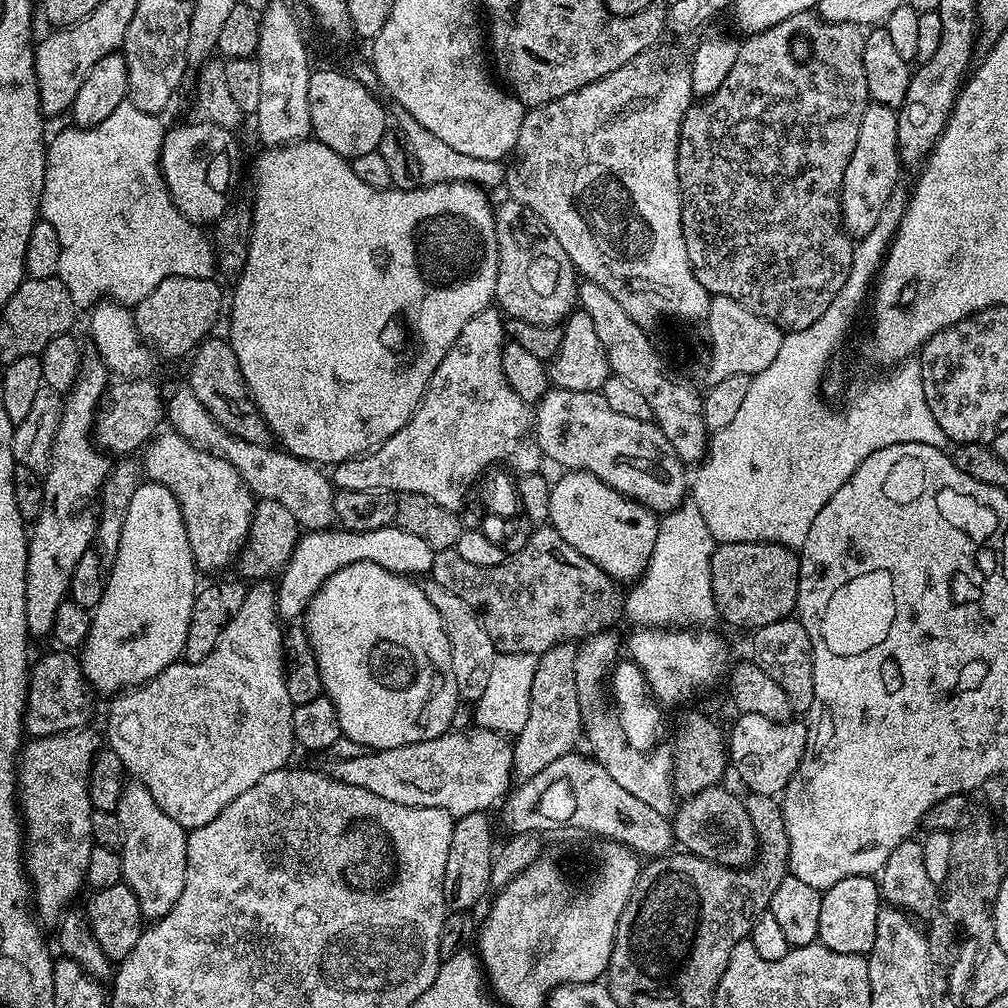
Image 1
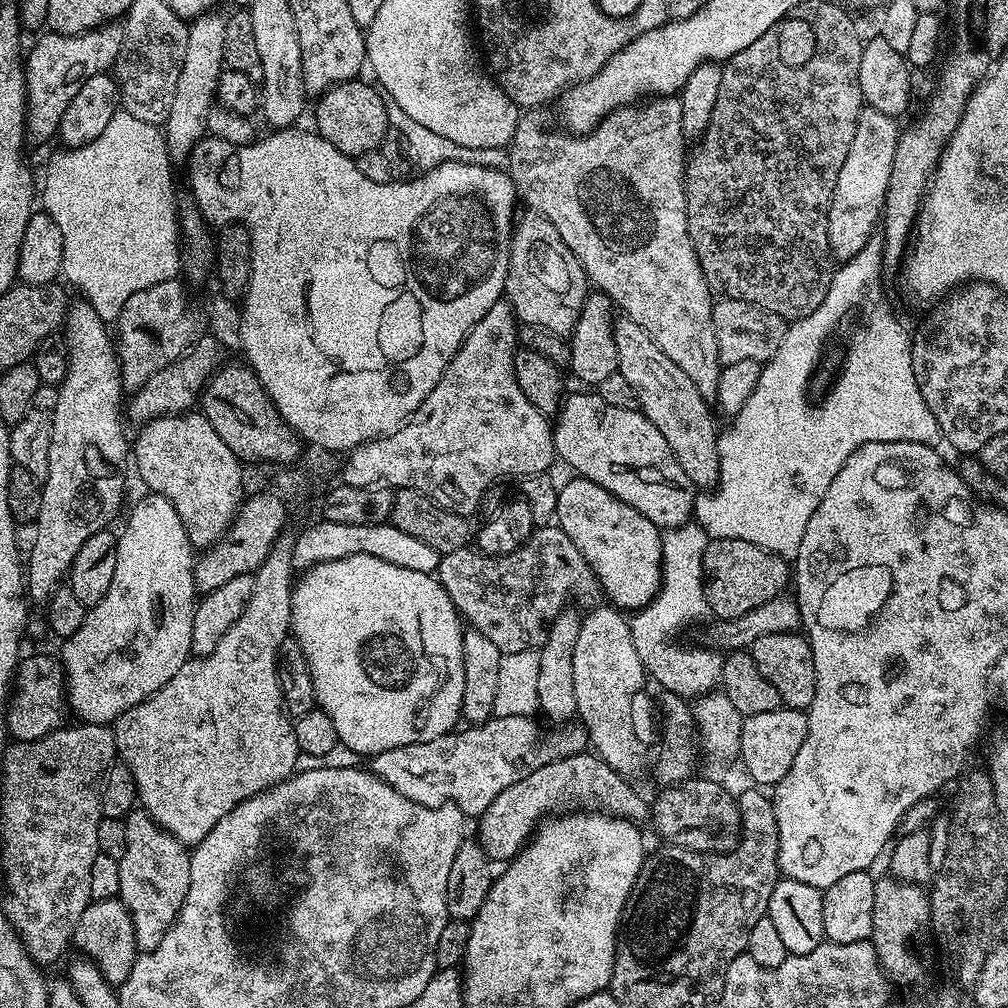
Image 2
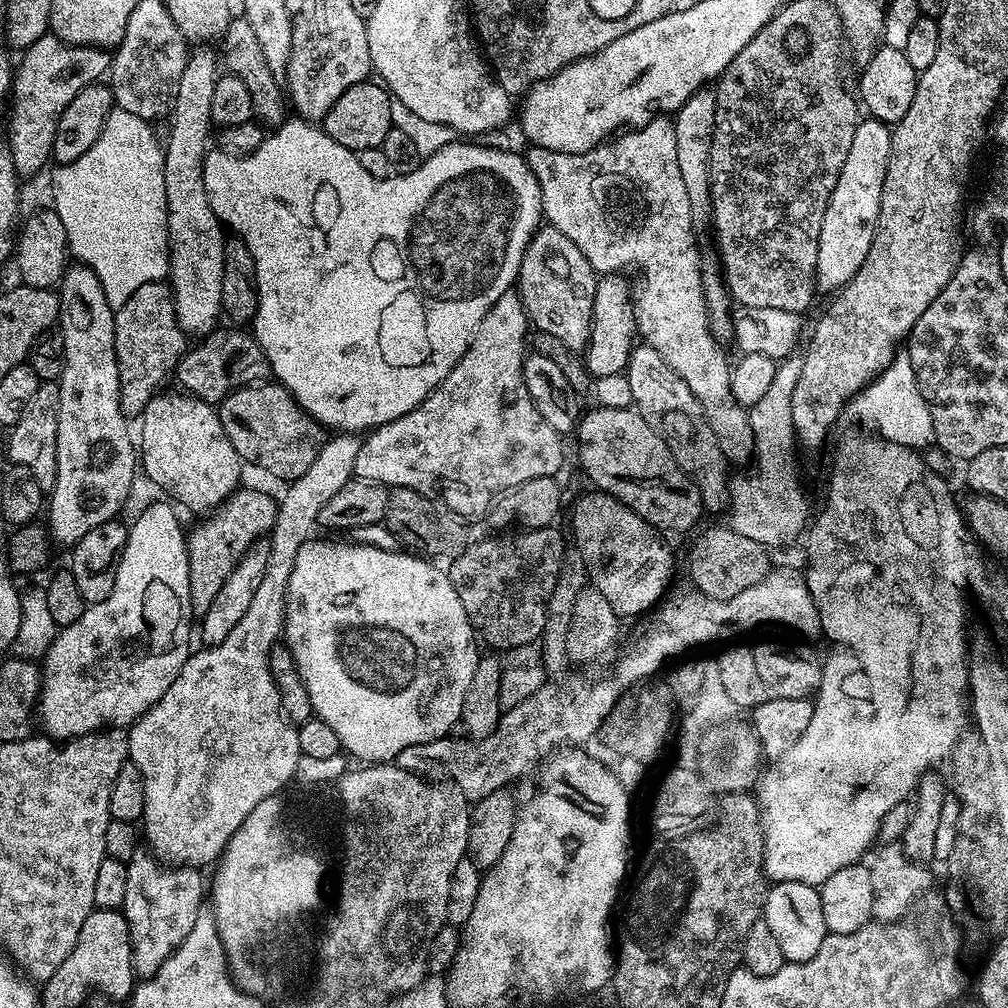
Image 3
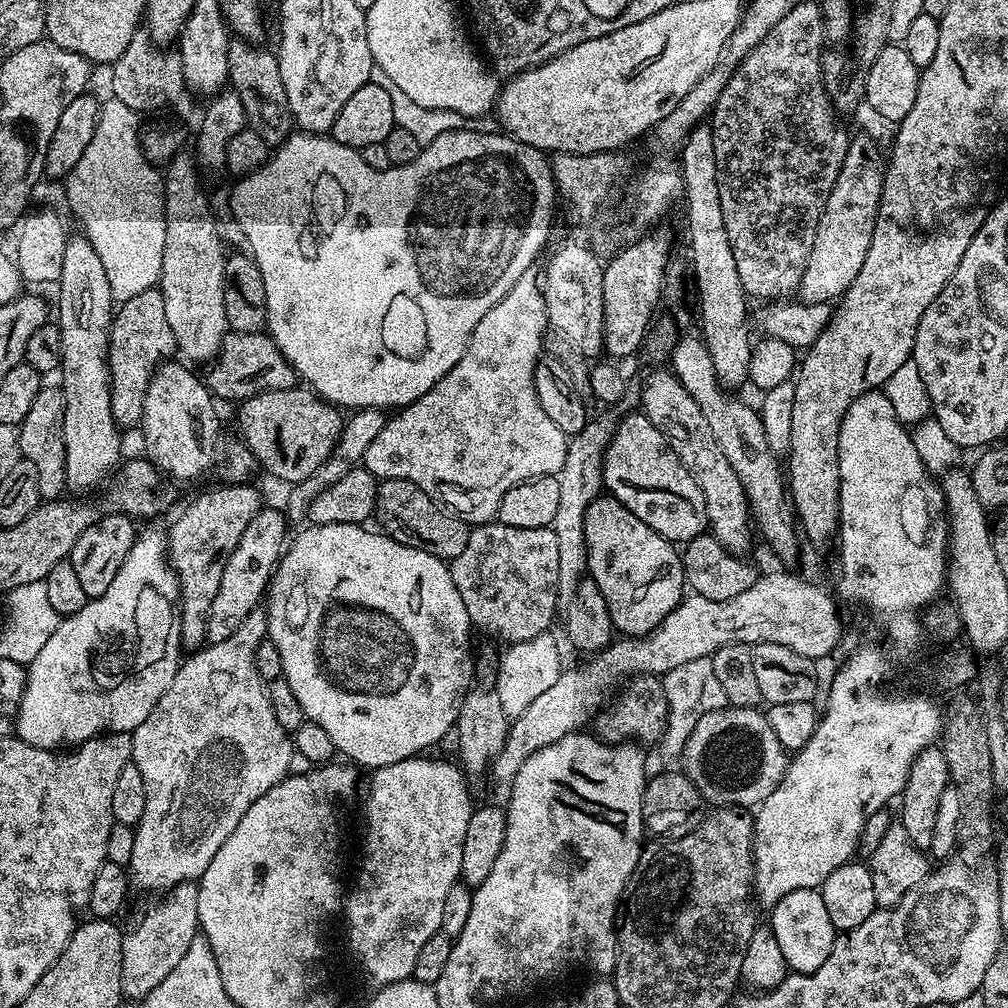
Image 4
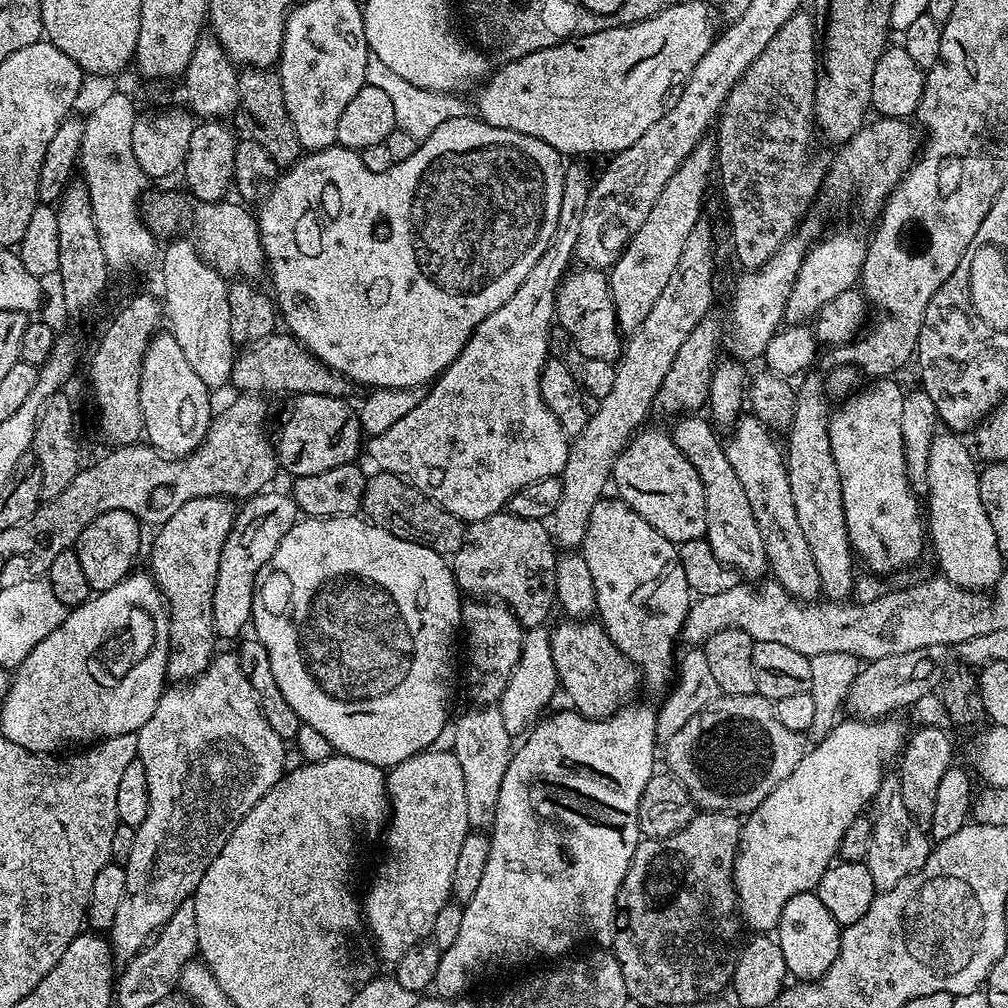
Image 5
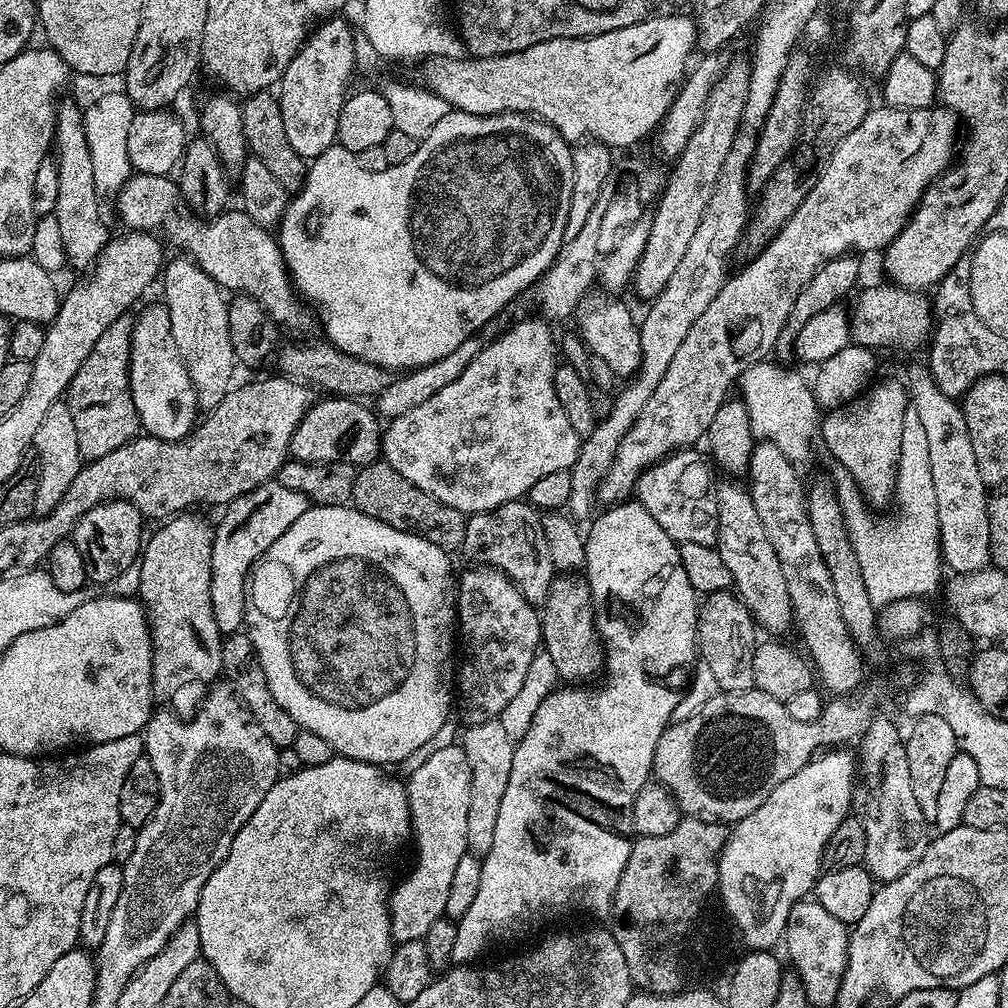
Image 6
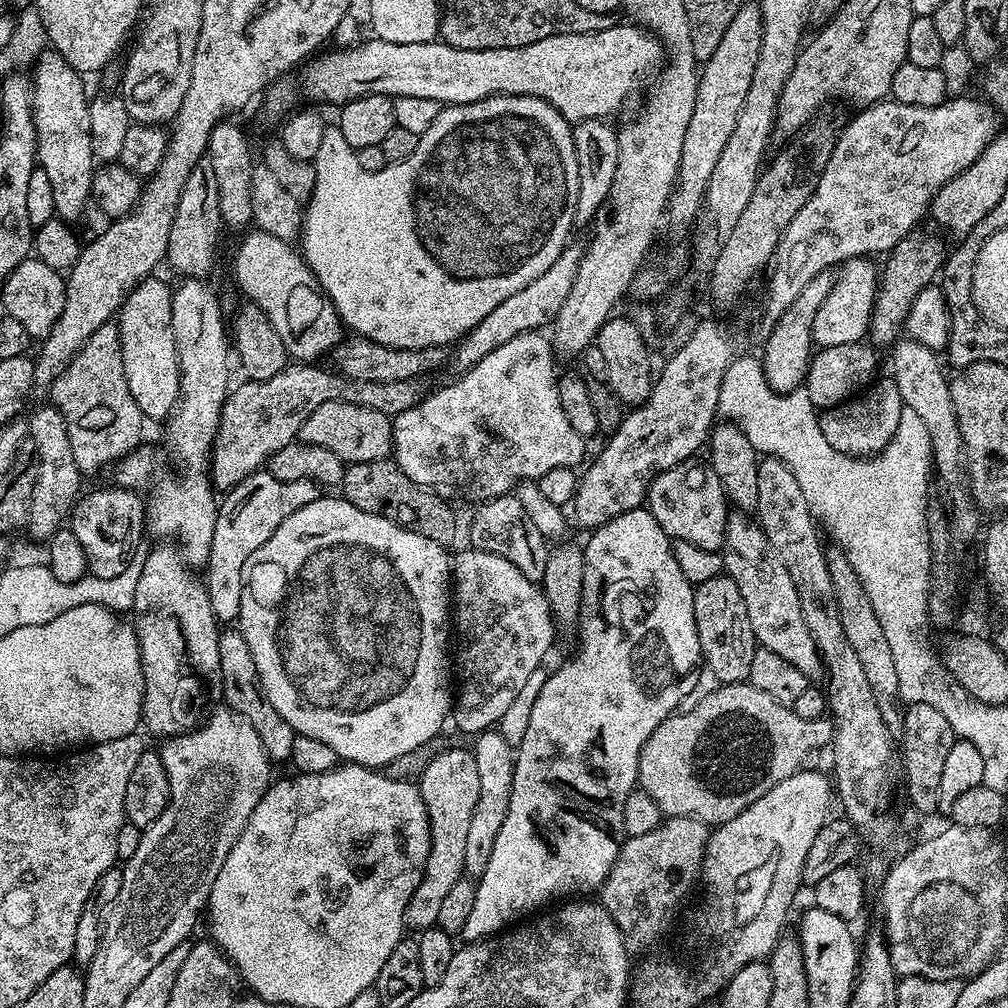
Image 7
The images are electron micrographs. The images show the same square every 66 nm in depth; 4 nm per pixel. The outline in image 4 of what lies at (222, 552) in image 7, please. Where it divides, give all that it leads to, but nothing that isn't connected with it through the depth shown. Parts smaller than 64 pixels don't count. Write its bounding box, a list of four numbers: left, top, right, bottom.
[208,506,286,644]

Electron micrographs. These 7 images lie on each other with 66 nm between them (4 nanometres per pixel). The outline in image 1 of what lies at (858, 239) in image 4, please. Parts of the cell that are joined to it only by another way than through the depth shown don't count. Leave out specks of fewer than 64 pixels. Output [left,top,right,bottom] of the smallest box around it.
[840,102,902,238]

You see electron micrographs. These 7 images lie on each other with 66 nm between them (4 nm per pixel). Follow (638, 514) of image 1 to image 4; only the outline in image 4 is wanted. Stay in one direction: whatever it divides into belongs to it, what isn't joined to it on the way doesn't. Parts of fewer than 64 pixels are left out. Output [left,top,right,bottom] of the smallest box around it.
[584,494,686,636]

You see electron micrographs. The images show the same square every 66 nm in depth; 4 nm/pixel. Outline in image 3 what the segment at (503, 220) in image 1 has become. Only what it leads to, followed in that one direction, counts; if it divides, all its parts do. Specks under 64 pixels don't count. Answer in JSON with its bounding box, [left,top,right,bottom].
[518,226,598,353]

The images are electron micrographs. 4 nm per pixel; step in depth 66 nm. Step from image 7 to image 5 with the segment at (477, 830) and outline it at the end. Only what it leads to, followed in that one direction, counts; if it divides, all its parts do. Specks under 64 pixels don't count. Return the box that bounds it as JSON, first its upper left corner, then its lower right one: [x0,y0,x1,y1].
[450,706,514,830]

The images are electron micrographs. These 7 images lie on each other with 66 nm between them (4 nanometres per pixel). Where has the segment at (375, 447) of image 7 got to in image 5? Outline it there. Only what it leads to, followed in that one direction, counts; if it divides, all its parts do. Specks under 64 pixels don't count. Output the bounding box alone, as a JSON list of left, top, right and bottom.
[274,394,362,478]

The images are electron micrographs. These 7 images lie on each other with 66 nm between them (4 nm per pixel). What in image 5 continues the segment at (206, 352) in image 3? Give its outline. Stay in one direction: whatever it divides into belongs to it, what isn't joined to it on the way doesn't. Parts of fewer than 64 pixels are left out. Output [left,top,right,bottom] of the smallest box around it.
[231,334,354,398]

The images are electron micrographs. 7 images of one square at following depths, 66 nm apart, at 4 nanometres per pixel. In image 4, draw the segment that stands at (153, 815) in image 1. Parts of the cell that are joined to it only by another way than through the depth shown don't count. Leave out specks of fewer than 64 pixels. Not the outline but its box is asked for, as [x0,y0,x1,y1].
[122,883,198,1001]

